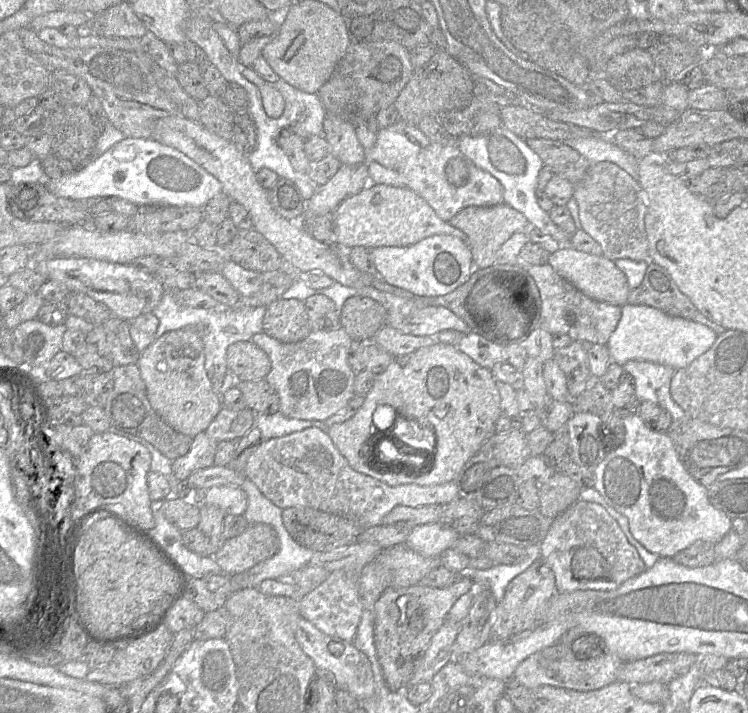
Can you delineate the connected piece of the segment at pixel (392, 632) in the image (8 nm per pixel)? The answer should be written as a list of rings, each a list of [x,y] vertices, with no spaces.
[[[467,573],[444,588],[416,584],[408,588],[388,587],[384,590],[373,608],[374,641],[383,677],[390,690],[404,691],[407,688],[432,636],[445,623],[453,605],[461,596],[474,590],[474,582]]]

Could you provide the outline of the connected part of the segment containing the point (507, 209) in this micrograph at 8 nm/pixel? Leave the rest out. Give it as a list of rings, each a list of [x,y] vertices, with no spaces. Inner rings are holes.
[[[505,203],[493,207],[466,207],[453,216],[448,223],[467,236],[467,245],[472,254],[473,269],[493,266],[501,246],[514,233],[528,231],[530,227],[528,220],[522,213]]]

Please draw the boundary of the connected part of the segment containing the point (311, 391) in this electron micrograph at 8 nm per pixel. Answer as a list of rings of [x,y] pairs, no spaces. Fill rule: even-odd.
[[[340,327],[333,331],[315,331],[296,343],[280,342],[264,331],[251,340],[262,349],[271,361],[271,370],[265,377],[279,396],[280,409],[289,418],[326,421],[341,411],[355,396],[356,374],[348,364],[348,350],[352,339]]]

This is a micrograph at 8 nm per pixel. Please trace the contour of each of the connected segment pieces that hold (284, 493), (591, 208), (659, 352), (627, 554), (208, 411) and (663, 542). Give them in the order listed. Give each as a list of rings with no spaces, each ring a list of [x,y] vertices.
[[[315,427],[284,437],[262,441],[249,457],[243,474],[256,485],[266,498],[283,510],[291,507],[306,507],[334,513],[353,520],[362,528],[381,525],[383,518],[398,506],[419,508],[426,505],[445,505],[459,497],[456,481],[430,486],[417,484],[389,486],[361,474],[348,464],[335,447],[327,431]]]
[[[610,162],[593,164],[584,179],[574,186],[573,198],[578,205],[582,230],[601,246],[605,258],[650,262],[645,230],[646,195],[626,171]]]
[[[626,303],[621,306],[621,318],[606,347],[611,361],[623,366],[631,360],[653,362],[679,370],[689,366],[707,352],[718,335],[707,326],[679,317],[669,316],[658,309]]]
[[[578,500],[552,520],[541,543],[541,558],[555,576],[557,593],[610,591],[647,570],[618,523],[599,504]]]
[[[189,325],[164,333],[140,355],[137,365],[156,413],[174,430],[195,437],[206,430],[223,407],[205,369],[203,325]]]
[[[634,414],[623,419],[625,428],[625,440],[621,446],[607,455],[607,457],[596,467],[594,488],[600,493],[605,501],[619,513],[627,517],[629,528],[633,537],[644,546],[649,552],[658,555],[659,557],[672,558],[683,549],[692,545],[696,541],[703,540],[712,543],[719,542],[730,530],[732,530],[731,521],[725,513],[716,509],[709,501],[706,487],[696,482],[686,471],[683,464],[679,460],[676,449],[672,440],[666,432],[655,432],[646,427],[638,414]]]

